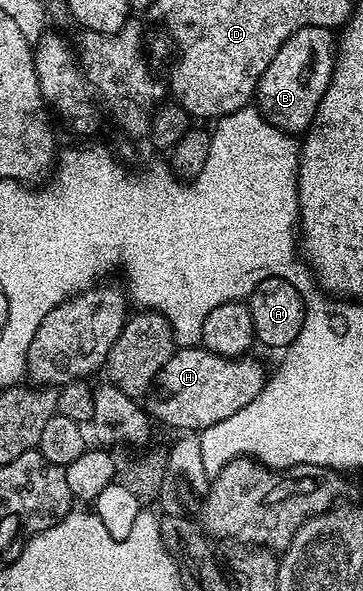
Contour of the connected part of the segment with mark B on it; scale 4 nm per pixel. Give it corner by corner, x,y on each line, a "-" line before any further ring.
305,26
284,44
280,44
280,52
264,68
264,76
260,76
256,109
276,128
285,134
305,135
314,124
320,100
324,92
328,92
328,84
334,75
334,59
336,57
336,34
328,26

